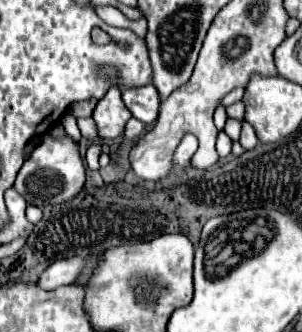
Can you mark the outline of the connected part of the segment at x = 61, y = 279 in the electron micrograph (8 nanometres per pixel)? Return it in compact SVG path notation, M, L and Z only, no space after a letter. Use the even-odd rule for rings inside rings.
M74 255L74 257L58 259L40 275L38 285L42 285L44 289L56 289L56 287L62 287L62 285L70 285L80 277L84 267L86 267L84 257Z

